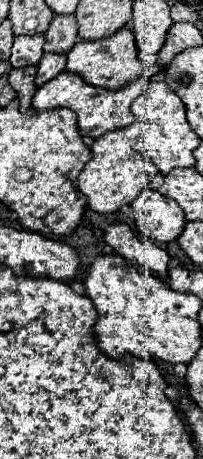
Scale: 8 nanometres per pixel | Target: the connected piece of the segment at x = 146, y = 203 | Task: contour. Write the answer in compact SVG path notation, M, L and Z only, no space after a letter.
M146 187L132 203L136 213L136 225L140 233L152 241L168 243L178 239L184 231L186 217L178 203L160 195L156 189Z

